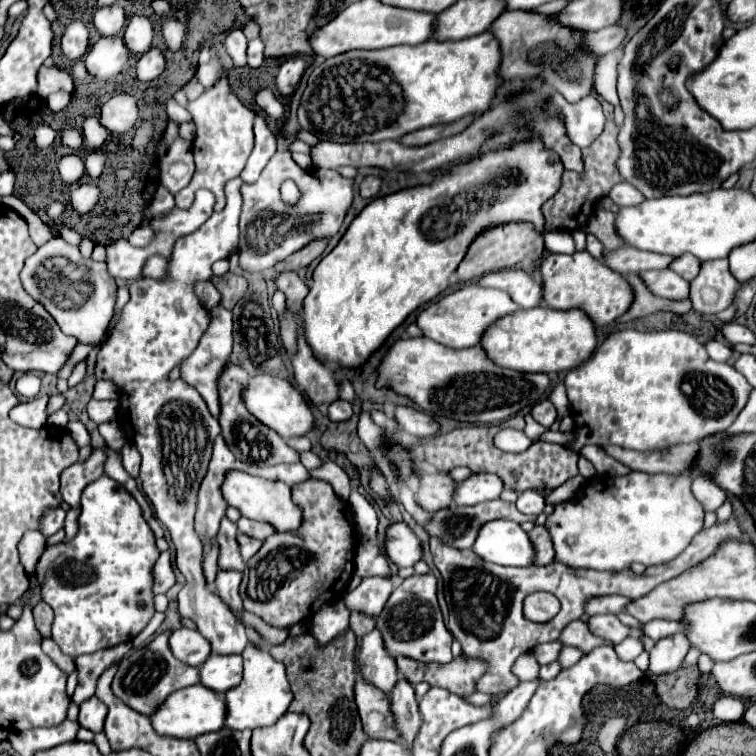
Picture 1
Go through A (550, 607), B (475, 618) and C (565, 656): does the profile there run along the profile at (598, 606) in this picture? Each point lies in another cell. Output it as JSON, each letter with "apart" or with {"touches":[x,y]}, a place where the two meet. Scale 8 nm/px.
{"A":"apart","B":{"touches":[606,595]},"C":"apart"}

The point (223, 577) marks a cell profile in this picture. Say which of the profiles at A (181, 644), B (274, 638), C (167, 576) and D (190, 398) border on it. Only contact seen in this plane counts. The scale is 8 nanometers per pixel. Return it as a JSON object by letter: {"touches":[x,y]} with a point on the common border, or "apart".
{"A":"apart","B":{"touches":[242,618]},"C":"apart","D":{"touches":[228,608]}}

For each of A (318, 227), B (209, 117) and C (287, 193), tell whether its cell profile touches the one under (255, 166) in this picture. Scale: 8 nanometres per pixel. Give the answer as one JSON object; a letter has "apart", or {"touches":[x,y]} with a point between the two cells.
{"A":{"touches":[261,170]},"B":{"touches":[253,145]},"C":"apart"}

